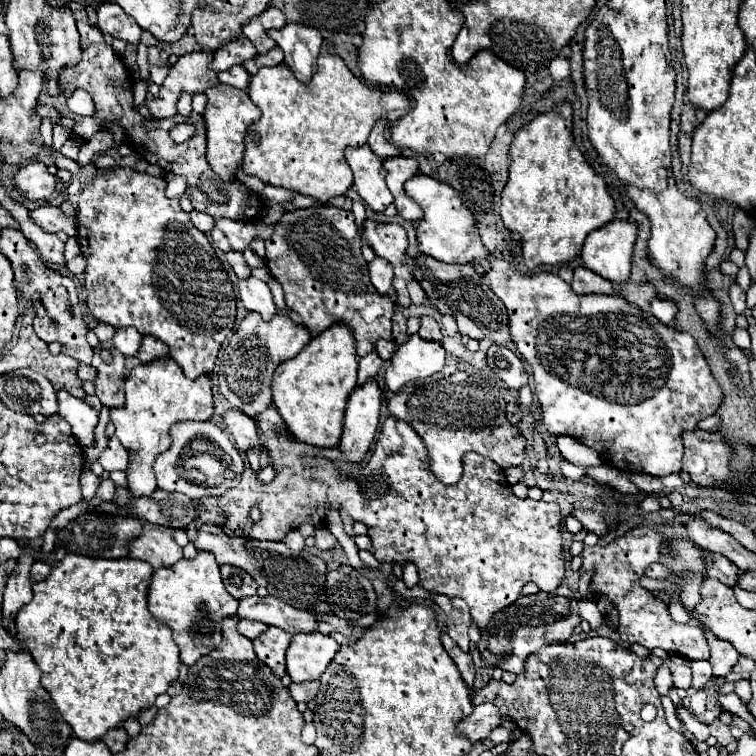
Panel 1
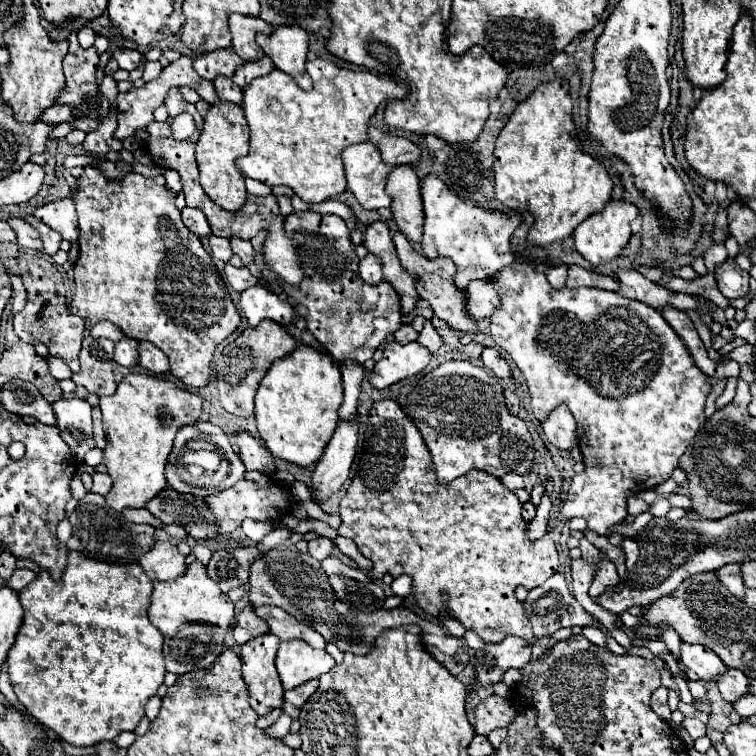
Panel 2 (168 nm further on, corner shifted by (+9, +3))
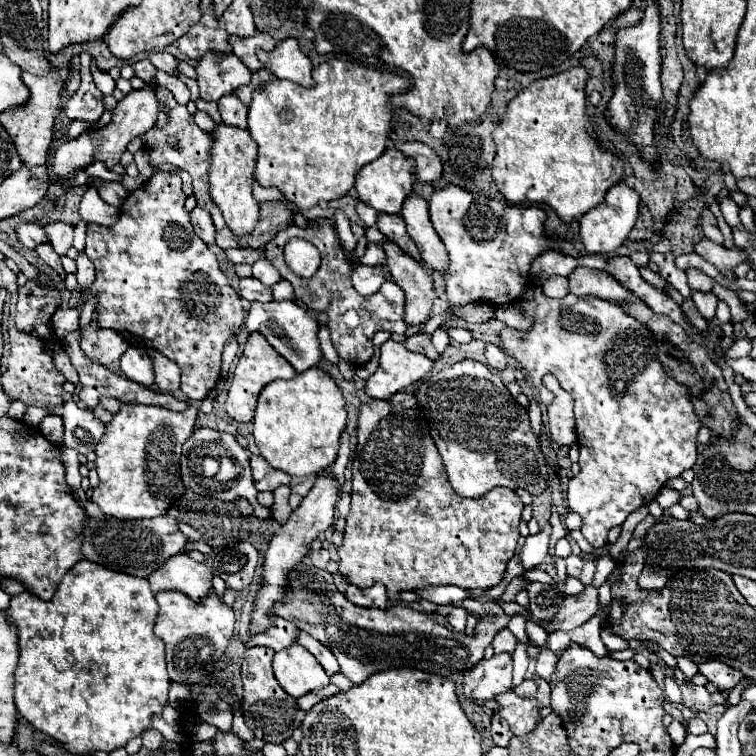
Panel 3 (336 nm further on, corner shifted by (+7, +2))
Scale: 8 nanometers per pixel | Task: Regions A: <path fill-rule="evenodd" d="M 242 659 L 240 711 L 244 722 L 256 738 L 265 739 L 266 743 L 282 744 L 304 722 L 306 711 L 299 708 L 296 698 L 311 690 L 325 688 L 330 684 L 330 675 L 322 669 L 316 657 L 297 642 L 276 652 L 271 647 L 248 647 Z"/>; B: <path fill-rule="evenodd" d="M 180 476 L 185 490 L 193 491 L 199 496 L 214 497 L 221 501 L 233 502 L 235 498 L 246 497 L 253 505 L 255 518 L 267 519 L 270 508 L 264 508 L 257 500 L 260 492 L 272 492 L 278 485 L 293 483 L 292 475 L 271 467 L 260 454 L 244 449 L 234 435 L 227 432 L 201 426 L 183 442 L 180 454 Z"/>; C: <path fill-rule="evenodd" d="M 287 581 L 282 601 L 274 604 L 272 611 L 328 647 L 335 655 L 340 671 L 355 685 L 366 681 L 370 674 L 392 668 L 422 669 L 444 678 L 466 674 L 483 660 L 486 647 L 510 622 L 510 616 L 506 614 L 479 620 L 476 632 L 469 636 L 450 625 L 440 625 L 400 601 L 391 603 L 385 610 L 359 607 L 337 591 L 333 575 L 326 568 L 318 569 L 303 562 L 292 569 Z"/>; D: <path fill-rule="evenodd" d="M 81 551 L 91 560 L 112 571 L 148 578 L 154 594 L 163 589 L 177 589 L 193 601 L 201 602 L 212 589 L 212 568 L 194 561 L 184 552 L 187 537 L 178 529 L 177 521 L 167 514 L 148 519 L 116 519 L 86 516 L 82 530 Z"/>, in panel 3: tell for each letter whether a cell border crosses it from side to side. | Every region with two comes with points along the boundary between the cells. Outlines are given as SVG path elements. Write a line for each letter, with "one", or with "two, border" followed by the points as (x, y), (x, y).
A: two, border (275, 652), (271, 662), (274, 679), (290, 696), (295, 698)
B: two, border (250, 454), (249, 468), (252, 480), (254, 486), (260, 491)
C: one
D: two, border (183, 552), (176, 552), (165, 560), (148, 578)

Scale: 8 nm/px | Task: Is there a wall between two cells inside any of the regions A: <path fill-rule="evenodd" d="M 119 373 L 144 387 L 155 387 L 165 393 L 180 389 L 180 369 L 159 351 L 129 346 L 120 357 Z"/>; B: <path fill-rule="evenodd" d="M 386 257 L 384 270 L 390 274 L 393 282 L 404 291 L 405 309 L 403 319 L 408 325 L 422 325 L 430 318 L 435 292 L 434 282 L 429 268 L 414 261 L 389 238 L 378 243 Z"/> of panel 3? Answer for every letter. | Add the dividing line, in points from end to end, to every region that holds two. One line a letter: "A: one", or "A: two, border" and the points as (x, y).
A: two, border (149, 351), (148, 353), (152, 360), (153, 386)
B: one

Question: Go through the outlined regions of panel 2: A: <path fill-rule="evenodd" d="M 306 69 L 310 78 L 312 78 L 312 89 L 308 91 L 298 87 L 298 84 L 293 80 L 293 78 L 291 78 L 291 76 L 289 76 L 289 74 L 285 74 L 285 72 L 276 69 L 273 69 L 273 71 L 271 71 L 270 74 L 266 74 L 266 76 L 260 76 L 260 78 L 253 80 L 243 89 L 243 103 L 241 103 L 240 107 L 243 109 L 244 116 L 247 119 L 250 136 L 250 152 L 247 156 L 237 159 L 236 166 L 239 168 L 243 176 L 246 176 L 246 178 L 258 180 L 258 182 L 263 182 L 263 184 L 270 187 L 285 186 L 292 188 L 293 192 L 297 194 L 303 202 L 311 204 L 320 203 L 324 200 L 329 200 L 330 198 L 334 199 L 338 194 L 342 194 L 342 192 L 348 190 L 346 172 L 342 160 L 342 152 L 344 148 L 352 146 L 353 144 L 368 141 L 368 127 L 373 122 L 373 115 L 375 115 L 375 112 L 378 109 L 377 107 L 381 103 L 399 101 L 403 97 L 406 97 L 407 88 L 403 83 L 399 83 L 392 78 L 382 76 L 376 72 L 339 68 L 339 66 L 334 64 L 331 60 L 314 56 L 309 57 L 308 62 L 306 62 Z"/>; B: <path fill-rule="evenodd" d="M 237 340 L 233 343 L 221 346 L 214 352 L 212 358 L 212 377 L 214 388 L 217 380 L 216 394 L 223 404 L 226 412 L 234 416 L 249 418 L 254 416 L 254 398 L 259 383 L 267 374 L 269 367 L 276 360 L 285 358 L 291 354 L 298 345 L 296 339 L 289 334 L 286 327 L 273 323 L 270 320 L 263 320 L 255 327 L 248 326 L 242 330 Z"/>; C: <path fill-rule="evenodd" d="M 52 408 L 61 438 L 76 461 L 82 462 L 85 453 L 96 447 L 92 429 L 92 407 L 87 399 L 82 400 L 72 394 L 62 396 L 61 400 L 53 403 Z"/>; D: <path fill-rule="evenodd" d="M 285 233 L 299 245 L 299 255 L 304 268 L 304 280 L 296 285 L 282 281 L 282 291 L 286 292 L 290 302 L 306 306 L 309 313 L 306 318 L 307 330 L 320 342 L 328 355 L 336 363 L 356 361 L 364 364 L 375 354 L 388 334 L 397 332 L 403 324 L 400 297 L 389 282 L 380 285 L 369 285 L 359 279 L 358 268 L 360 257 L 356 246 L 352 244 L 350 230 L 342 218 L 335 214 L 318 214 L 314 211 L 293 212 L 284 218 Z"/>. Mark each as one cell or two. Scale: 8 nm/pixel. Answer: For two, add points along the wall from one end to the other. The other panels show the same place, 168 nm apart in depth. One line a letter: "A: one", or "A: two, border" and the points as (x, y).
A: one
B: one
C: one
D: one

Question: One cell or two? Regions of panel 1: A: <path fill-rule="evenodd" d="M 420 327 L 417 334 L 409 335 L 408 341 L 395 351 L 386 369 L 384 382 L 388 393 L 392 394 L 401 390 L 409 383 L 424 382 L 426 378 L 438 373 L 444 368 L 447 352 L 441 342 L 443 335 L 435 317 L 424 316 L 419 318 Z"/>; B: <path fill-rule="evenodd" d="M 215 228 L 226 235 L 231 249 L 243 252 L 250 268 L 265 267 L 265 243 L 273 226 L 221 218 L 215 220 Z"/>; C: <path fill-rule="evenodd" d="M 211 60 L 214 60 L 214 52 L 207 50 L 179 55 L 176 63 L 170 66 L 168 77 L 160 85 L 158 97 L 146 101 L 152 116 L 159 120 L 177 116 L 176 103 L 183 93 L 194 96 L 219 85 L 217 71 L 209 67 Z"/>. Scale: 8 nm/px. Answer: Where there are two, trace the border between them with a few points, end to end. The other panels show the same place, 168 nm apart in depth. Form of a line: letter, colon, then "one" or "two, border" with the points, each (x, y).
A: two, border (417, 333), (424, 339), (440, 342)
B: two, border (265, 240), (257, 237), (244, 251)
C: one

